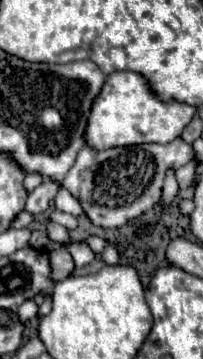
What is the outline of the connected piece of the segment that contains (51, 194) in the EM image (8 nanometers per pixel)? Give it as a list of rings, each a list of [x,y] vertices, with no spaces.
[[[46,179],[42,185],[38,185],[30,195],[28,195],[28,201],[26,201],[26,211],[32,213],[32,215],[40,215],[40,213],[46,213],[50,209],[50,203],[54,201],[56,193],[58,193],[58,185],[56,181],[52,179]]]

